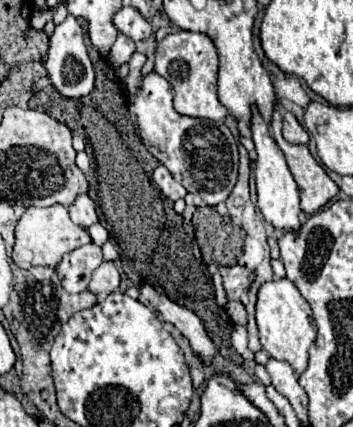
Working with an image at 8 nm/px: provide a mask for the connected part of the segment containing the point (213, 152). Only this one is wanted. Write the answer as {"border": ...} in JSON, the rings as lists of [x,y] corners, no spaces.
{"border":[[[150,72],[144,76],[142,92],[130,102],[130,114],[136,116],[136,134],[146,150],[164,164],[176,182],[188,192],[200,194],[208,206],[226,202],[238,180],[238,148],[224,122],[206,118],[182,116],[172,106],[174,90],[160,74]]]}

